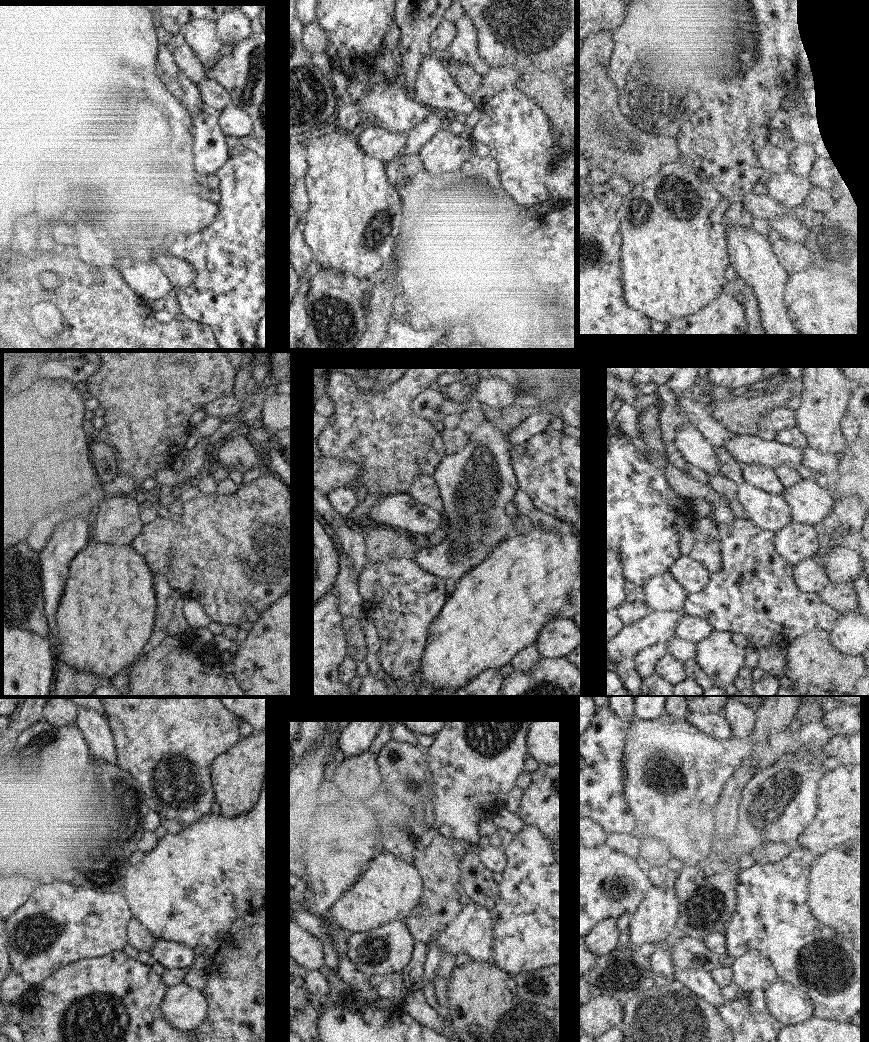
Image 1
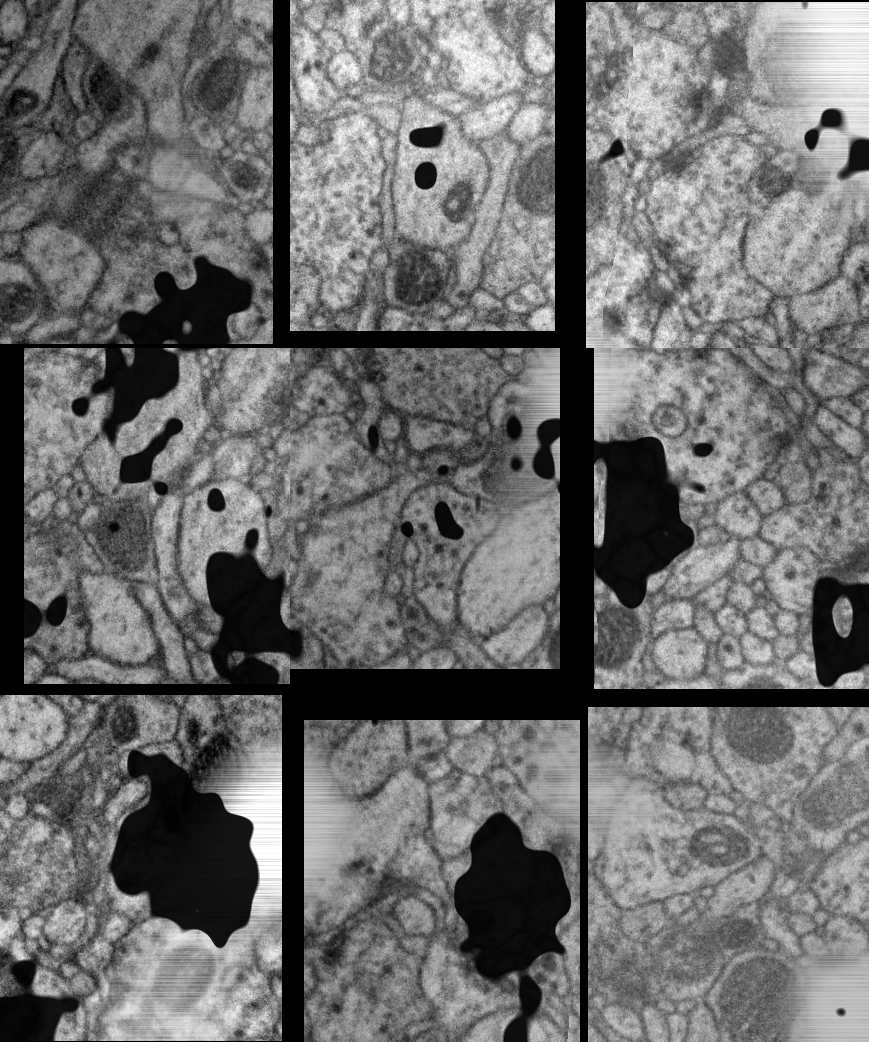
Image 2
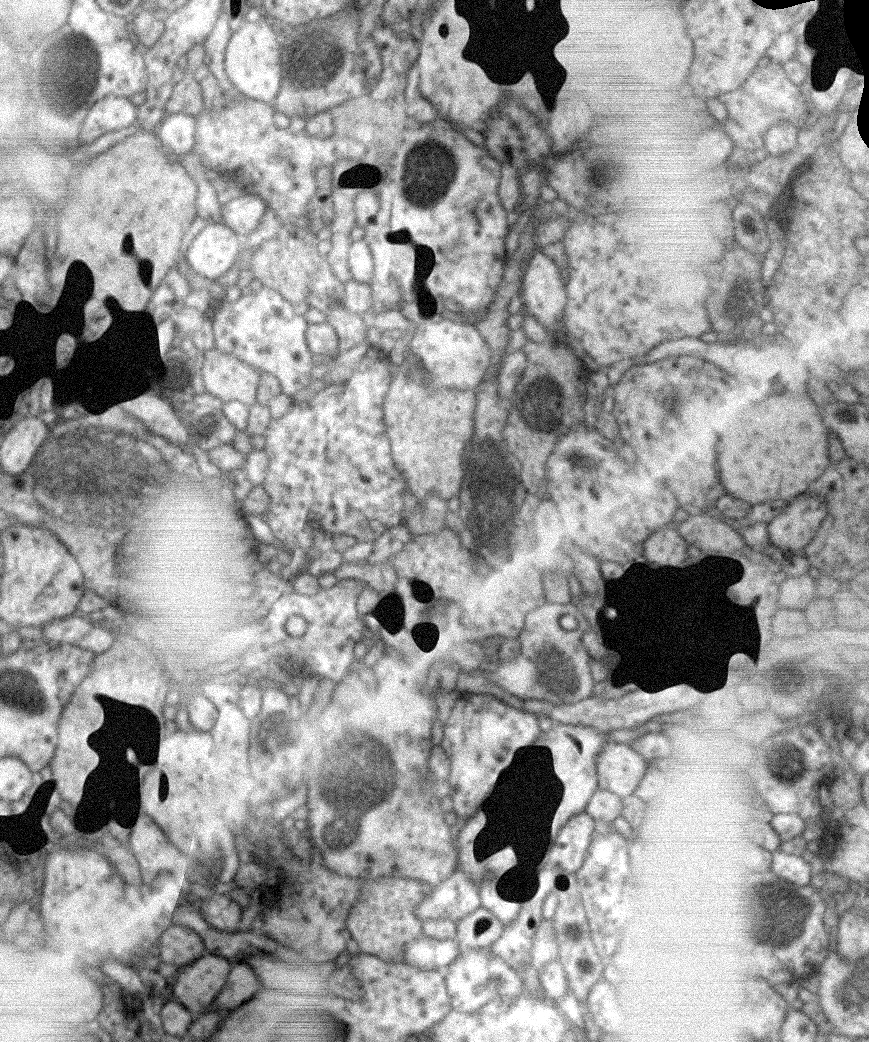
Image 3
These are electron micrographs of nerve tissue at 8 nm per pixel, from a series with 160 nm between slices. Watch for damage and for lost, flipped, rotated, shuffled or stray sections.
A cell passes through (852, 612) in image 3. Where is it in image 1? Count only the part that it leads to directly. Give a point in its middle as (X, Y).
(810, 501)

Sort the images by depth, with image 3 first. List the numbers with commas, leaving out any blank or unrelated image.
3, 2, 1

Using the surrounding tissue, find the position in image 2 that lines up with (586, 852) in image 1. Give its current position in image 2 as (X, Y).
(684, 812)

